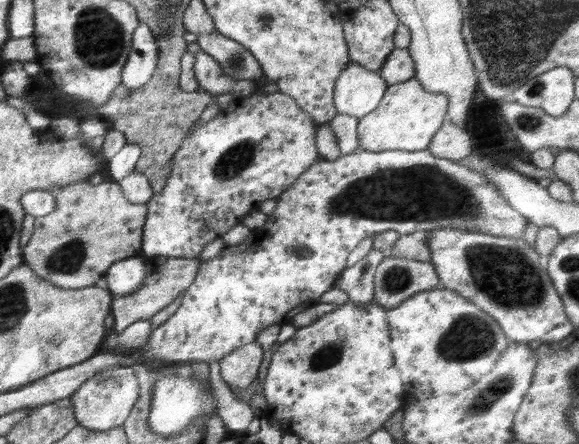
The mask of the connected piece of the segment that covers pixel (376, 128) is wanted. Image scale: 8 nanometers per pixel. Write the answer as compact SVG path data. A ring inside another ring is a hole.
M413 77L407 82L389 85L378 107L359 117L357 132L359 147L364 151L427 149L434 135L441 129L449 107L449 99L443 93L430 92Z

